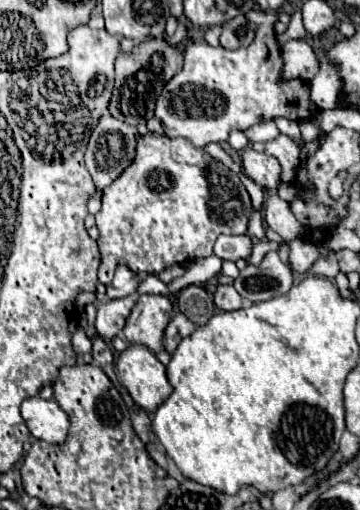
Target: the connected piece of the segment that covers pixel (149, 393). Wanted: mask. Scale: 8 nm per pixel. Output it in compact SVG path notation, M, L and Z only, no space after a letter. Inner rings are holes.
M130 345L118 355L116 371L136 405L154 413L172 393L166 367L146 347Z

